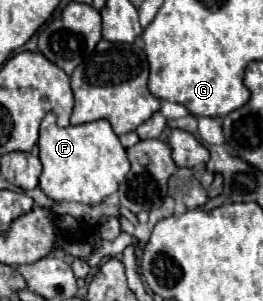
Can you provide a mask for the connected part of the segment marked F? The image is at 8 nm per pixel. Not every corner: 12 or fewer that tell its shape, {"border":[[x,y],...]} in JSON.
{"border":[[99,119],[41,123],[41,191],[99,205],[129,159]]}

